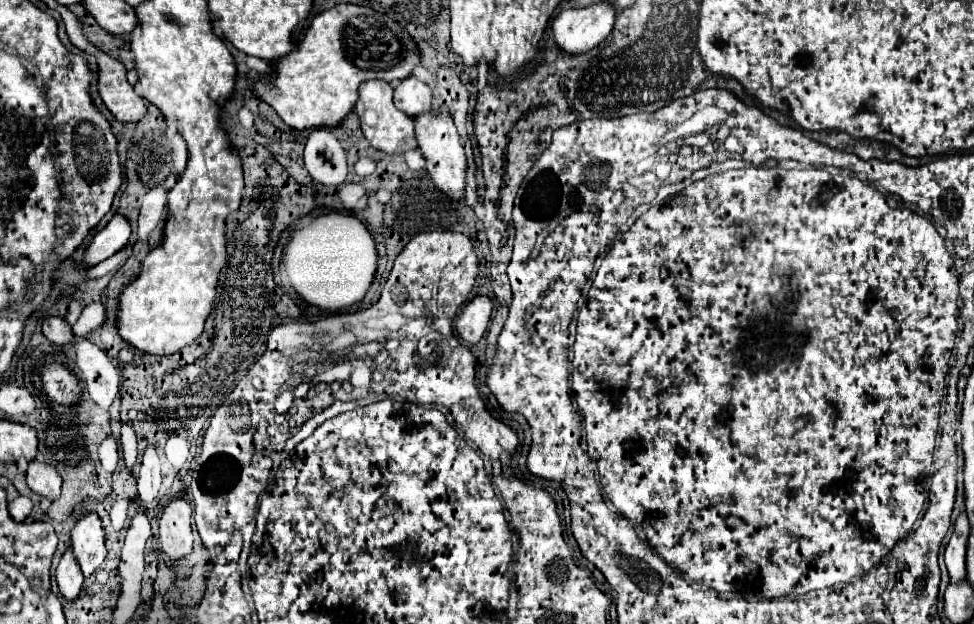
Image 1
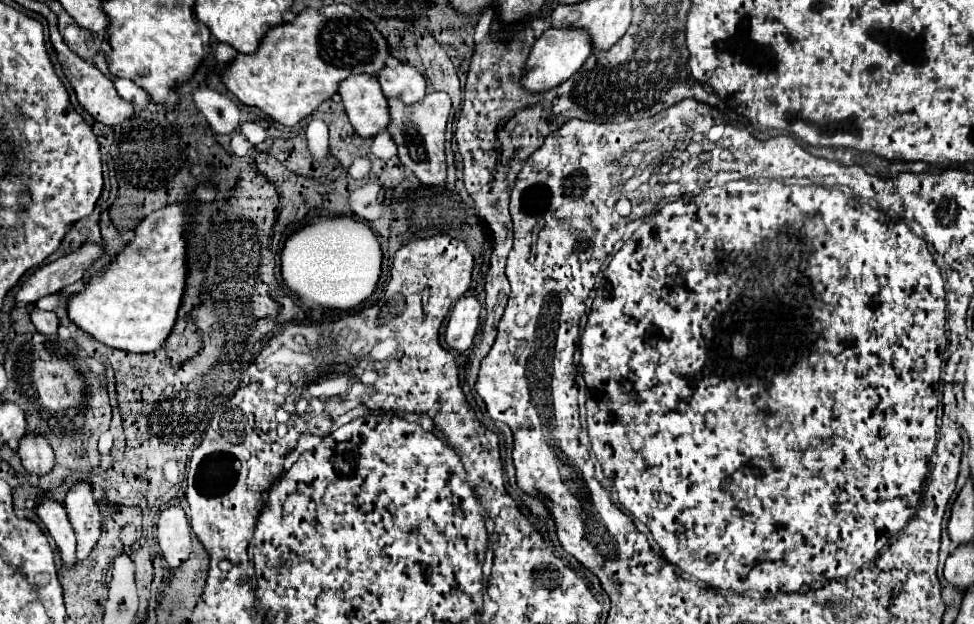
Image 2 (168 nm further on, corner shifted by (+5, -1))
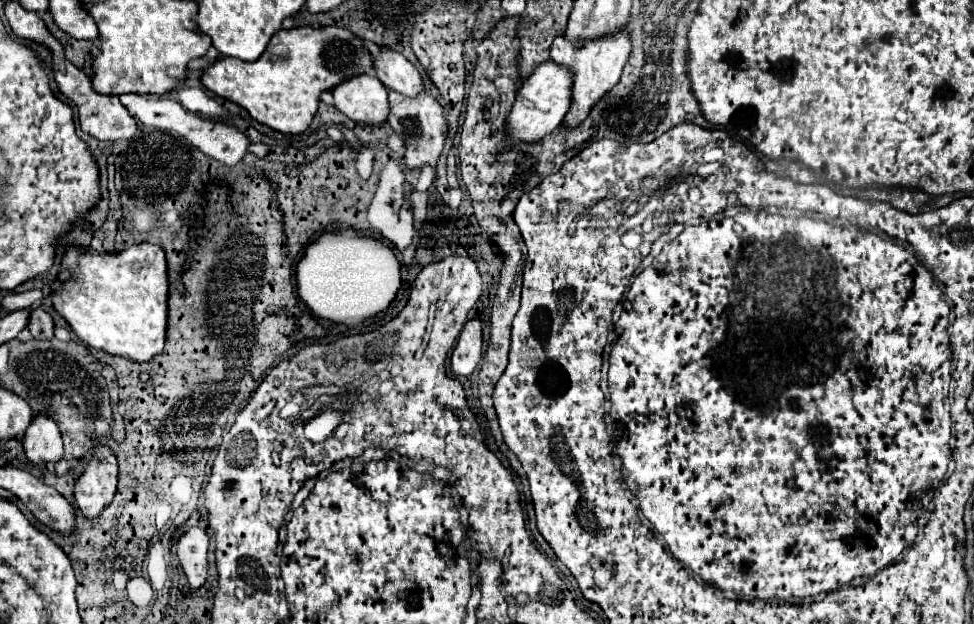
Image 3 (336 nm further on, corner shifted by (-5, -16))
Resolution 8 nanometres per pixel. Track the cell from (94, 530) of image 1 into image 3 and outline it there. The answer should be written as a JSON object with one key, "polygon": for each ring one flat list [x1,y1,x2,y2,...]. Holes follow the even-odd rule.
{"polygon":[[99,446,85,474,75,482,75,502,87,520,97,520,111,504,117,488,117,460,109,448]]}

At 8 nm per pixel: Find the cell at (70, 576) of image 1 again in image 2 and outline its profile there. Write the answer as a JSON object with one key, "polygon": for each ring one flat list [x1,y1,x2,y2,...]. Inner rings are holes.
{"polygon":[[41,497,35,505,35,511,37,511,39,519,43,521,43,525,47,527,49,535,55,539,65,567,71,567,77,561,75,533,69,523,69,517,65,513,65,507,59,501,55,501,53,497]]}

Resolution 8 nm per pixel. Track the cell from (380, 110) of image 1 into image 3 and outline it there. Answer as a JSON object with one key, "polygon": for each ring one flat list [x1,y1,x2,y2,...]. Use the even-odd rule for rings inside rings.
{"polygon":[[373,74,355,76,333,88,335,106,353,122,363,126,381,126,389,116,387,88]]}

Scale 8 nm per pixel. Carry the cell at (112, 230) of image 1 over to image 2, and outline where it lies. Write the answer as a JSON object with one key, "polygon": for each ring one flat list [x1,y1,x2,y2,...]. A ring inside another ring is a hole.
{"polygon":[[87,243,79,251,67,255,67,257,61,257,49,265,39,267,21,285,19,293,13,297,15,307,19,307,21,303,35,303,41,297,51,295,51,293,59,293,67,285,73,285,75,281,83,279,85,269,91,267,91,263,97,257,101,257,101,247]]}

